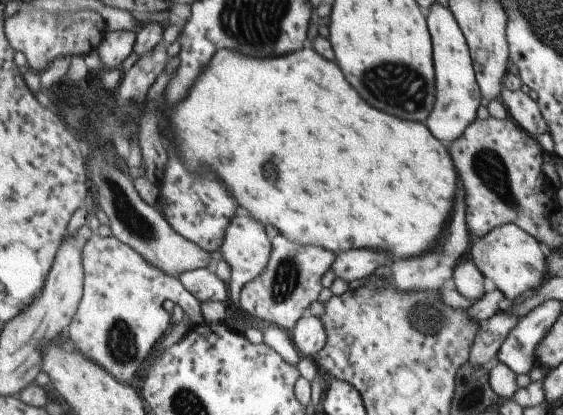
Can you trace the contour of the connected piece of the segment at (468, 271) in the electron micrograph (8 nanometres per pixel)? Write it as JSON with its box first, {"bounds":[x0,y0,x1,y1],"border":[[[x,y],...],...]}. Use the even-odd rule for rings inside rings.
{"bounds":[454,258,487,300],"border":[[[466,258],[458,262],[454,270],[454,284],[456,290],[469,300],[481,300],[487,294],[485,290],[485,275],[479,267]]]}

